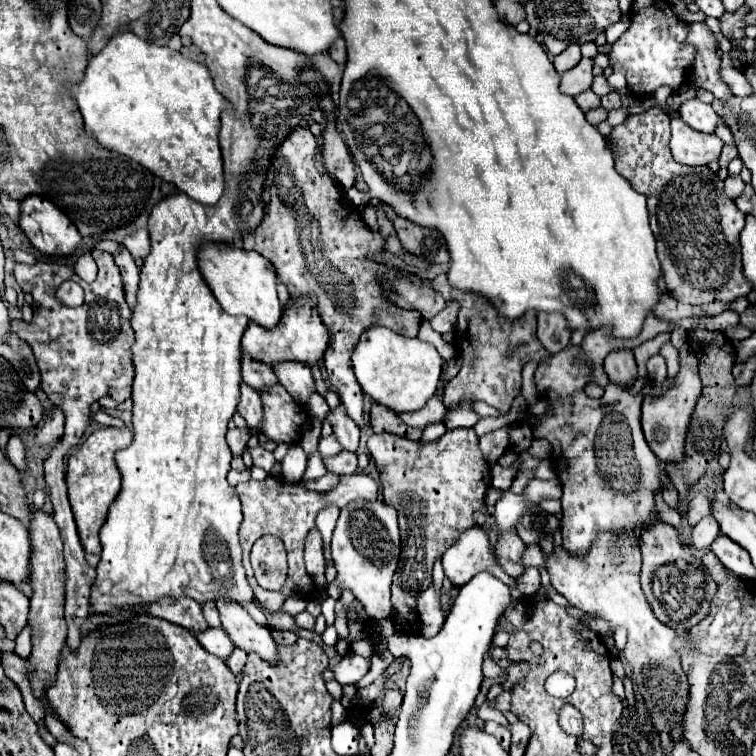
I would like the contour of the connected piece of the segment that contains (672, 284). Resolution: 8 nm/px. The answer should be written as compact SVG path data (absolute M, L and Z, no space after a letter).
M651 108L645 114L627 116L621 126L615 126L609 136L609 148L615 156L615 170L629 180L629 184L647 196L651 230L657 240L657 256L665 274L669 294L685 304L703 306L711 302L733 302L739 296L751 292L751 282L743 276L739 232L745 226L745 214L739 212L735 202L725 196L723 182L709 166L683 166L673 160L669 150L669 122L671 118L659 108Z

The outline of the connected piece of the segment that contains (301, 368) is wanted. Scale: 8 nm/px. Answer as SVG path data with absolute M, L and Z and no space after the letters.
M281 362L273 366L279 384L299 402L305 404L315 390L315 382L307 364L301 362Z

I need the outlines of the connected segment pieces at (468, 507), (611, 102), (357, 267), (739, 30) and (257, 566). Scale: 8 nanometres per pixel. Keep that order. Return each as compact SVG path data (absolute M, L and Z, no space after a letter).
M473 428L447 430L441 438L427 444L407 440L395 434L373 434L367 442L367 448L379 470L383 500L393 508L397 508L399 528L401 528L401 562L391 584L395 622L403 632L419 634L421 624L417 618L415 596L431 584L431 570L435 560L459 538L463 530L475 526L473 512L485 504L485 494L491 488L491 466L479 450L479 438L475 436Z
M611 90L609 94L605 94L605 96L601 98L601 106L603 106L605 110L613 110L613 108L621 108L621 96L619 96L619 92Z
M309 128L291 130L291 134L277 146L263 184L265 216L259 228L243 236L243 248L255 250L267 260L271 260L281 282L287 286L291 298L307 294L317 302L321 320L331 336L323 360L327 368L327 382L339 394L347 414L355 422L363 422L363 390L355 378L355 372L351 370L351 352L359 342L359 336L363 334L363 330L371 326L389 326L403 336L415 338L419 330L421 314L413 310L401 310L385 296L379 278L381 276L393 278L399 274L397 268L379 262L379 254L385 250L385 238L379 232L371 232L365 226L365 222L359 216L359 210L353 208L347 200L343 200L341 190L331 182L331 178L325 172L321 172L323 168L317 164L317 158L313 156L317 154L317 150L319 146Z
M741 6L735 12L727 12L721 18L721 30L727 38L743 38L745 36L745 14L749 12L747 6Z
M263 536L251 552L251 566L257 582L270 591L277 591L287 576L287 554L283 542L275 536Z

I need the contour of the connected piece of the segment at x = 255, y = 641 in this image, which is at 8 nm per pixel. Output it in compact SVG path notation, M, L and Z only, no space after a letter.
M219 598L215 600L215 604L221 616L221 626L237 648L243 648L245 652L259 652L259 656L269 664L277 662L275 642L267 626L257 624L249 616L249 612L243 610L243 606L235 604L233 600Z

